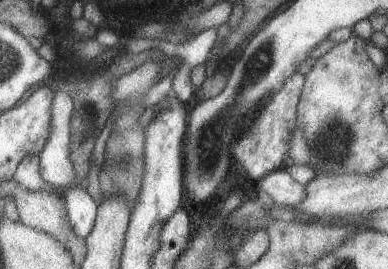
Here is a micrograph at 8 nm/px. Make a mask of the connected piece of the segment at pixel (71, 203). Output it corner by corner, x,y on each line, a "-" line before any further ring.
79,185
69,186
62,200
73,233
80,238
87,238
96,218
95,202
85,188

